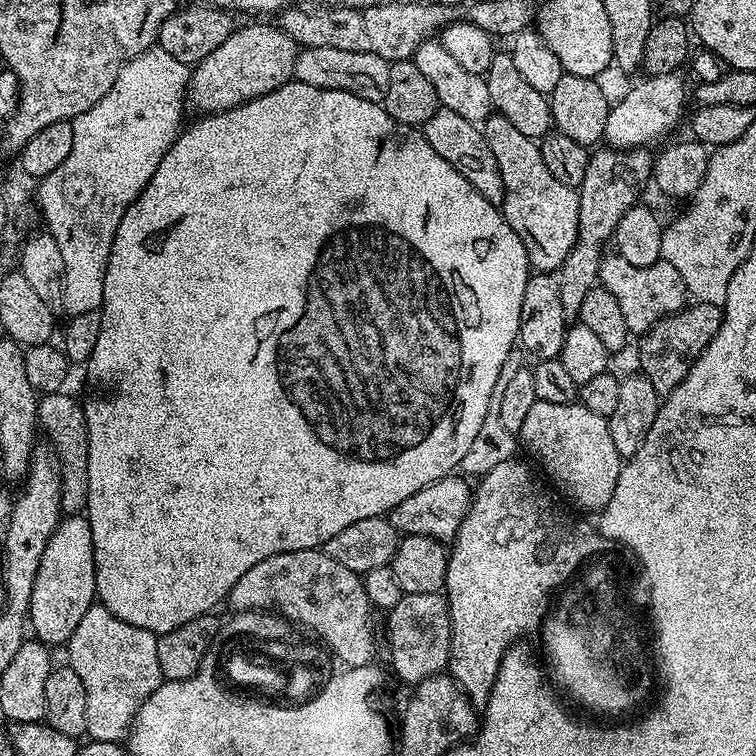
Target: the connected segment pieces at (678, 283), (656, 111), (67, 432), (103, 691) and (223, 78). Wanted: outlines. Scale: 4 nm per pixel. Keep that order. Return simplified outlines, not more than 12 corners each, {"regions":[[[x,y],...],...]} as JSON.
{"regions":[[[662,258],[600,261],[629,333],[646,333],[685,307],[678,270]],[[679,71],[645,75],[608,109],[613,148],[663,141],[684,112]],[[65,391],[38,400],[60,471],[60,511],[88,507],[83,403]],[[99,602],[66,664],[88,740],[120,742],[162,683],[157,633]],[[248,22],[191,69],[197,113],[237,108],[293,79],[298,45]]]}

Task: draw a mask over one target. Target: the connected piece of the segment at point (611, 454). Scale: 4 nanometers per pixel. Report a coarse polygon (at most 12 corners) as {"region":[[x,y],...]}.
{"region":[[537,400],[523,435],[569,505],[603,512],[622,463],[606,416]]}

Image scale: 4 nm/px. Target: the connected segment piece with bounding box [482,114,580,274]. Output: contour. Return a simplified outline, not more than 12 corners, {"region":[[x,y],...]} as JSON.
{"region":[[507,118],[482,131],[529,265],[555,273],[580,234],[579,191]]}

